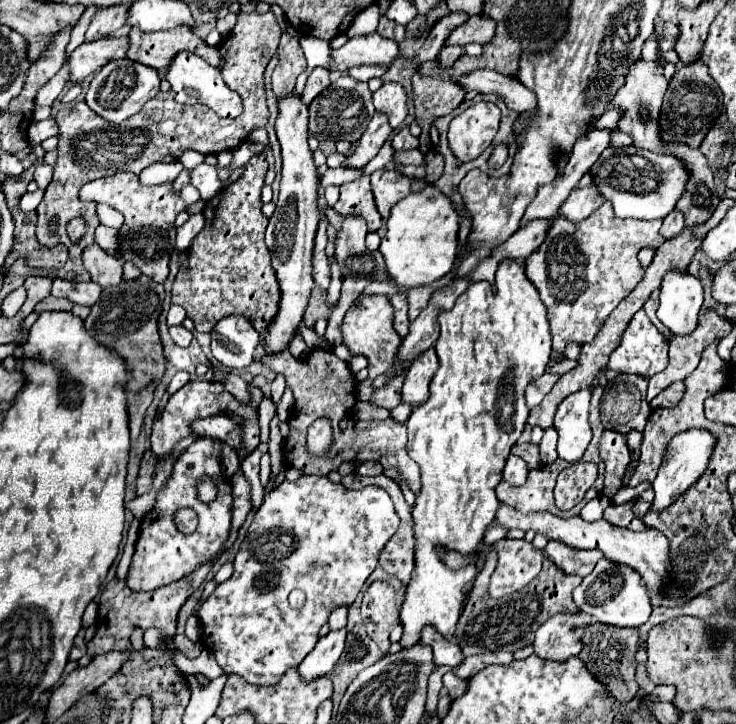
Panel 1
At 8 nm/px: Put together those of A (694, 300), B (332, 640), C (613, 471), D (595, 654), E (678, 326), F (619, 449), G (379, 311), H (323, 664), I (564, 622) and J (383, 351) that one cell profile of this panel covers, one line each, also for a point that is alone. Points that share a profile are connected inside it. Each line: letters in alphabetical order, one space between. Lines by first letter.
A E
B H
C F
D
G J
I

